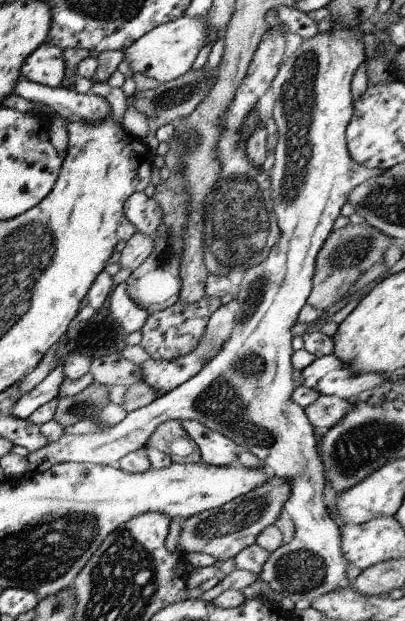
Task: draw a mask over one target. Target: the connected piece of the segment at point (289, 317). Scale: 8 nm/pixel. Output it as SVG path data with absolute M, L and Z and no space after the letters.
M335 22L335 25L331 28L331 30L320 33L317 32L313 37L305 39L295 51L293 51L293 55L289 55L283 63L280 63L280 68L278 72L275 74L275 77L271 80L270 88L273 93L274 104L272 108L272 118L277 126L277 142L274 146L274 156L273 156L273 165L269 171L270 177L270 196L272 199L272 210L276 217L276 224L277 227L280 229L280 236L278 240L273 244L273 247L268 251L265 259L250 268L247 267L242 270L242 277L241 281L238 284L238 291L237 295L232 301L234 307L234 315L236 316L236 322L233 324L233 327L230 331L230 336L221 344L220 350L207 362L197 375L191 377L188 381L185 381L182 385L175 387L175 389L171 389L168 393L165 393L155 401L145 405L144 407L135 409L130 413L125 415L125 418L117 425L111 425L109 428L105 428L100 433L92 433L87 435L61 435L59 439L53 441L50 444L45 445L45 447L35 451L29 452L26 456L27 459L27 470L28 471L45 471L51 467L51 465L57 465L57 463L64 463L64 462L84 462L84 463L91 463L94 465L116 465L121 457L128 455L129 453L135 452L137 449L145 447L146 440L150 437L152 432L165 421L173 419L174 421L183 422L184 420L189 419L190 421L199 421L201 425L207 427L207 429L215 430L217 433L226 435L234 444L238 444L244 448L245 451L252 453L257 457L259 461L263 460L263 463L267 465L267 467L271 467L271 471L275 473L275 477L280 478L281 480L287 481L290 486L290 493L287 497L287 500L284 502L282 506L282 510L286 513L286 515L290 518L290 521L293 523L294 526L294 537L289 541L289 543L281 545L278 549L271 552L269 558L266 560L266 563L263 565L261 572L257 577L264 582L266 586L268 586L273 592L276 592L279 596L285 597L289 600L290 605L298 601L307 601L311 602L317 597L325 596L329 592L331 592L334 588L345 588L350 587L350 581L346 577L346 571L349 569L349 565L347 561L343 559L341 551L340 551L340 532L338 531L339 528L335 526L335 523L331 520L330 513L328 512L328 508L325 506L325 501L323 501L323 487L324 487L324 471L322 470L322 461L317 457L317 453L315 452L315 436L314 436L314 428L309 423L305 412L303 411L302 407L299 407L294 401L291 401L291 394L293 389L293 379L291 378L291 373L293 373L293 368L291 365L291 354L293 349L291 348L291 333L289 332L289 328L296 322L299 310L306 304L307 296L312 288L312 277L314 274L314 261L319 249L323 245L325 238L329 235L331 231L331 227L333 227L334 219L339 215L339 210L341 206L346 202L348 198L349 192L356 186L359 185L362 181L369 179L370 177L375 176L375 171L372 171L372 168L366 168L364 165L356 164L355 161L351 159L351 156L348 154L346 148L346 141L345 141L345 128L349 120L351 119L351 114L353 113L353 99L351 94L349 93L349 82L351 81L351 76L355 73L355 69L359 67L359 64L365 59L365 51L363 50L363 32L360 30L350 30L353 27L343 26L342 22Z

